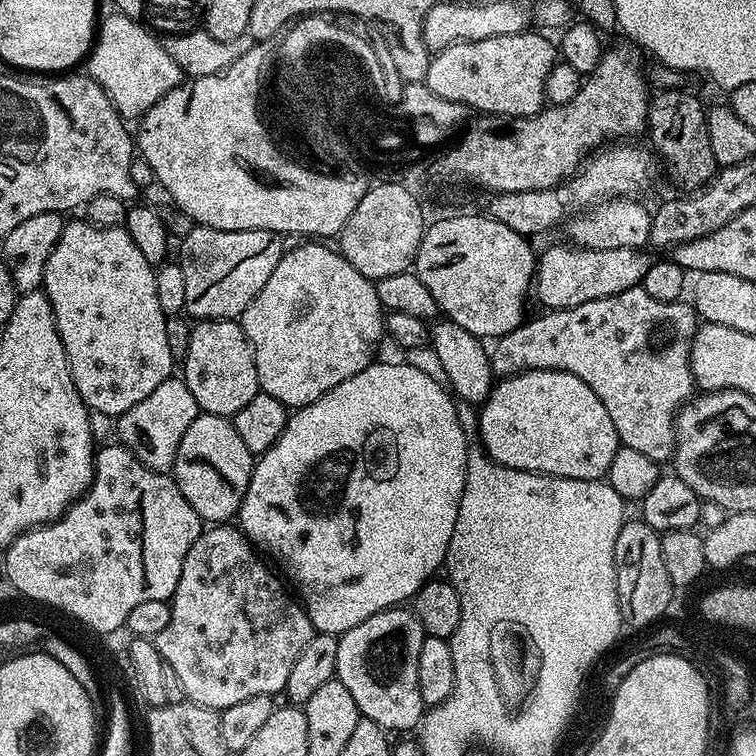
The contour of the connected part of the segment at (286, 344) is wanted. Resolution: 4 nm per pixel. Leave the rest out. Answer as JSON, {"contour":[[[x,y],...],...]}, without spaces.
{"contour":[[[300,242],[297,244],[300,244],[297,248],[289,247],[285,251],[278,266],[274,266],[274,274],[270,274],[270,278],[266,278],[266,286],[262,286],[262,290],[258,290],[256,297],[246,306],[242,317],[242,327],[248,339],[248,345],[254,354],[254,366],[258,370],[261,392],[270,394],[270,398],[278,398],[278,402],[282,402],[289,410],[313,404],[315,400],[322,398],[322,394],[326,394],[330,390],[334,390],[334,386],[346,382],[346,378],[354,378],[354,374],[358,374],[377,359],[376,351],[380,348],[380,339],[383,341],[386,336],[386,312],[378,302],[375,283],[366,279],[362,274],[358,274],[358,270],[354,270],[354,266],[350,266],[350,262],[346,262],[346,258],[341,256],[335,247],[327,248],[324,245],[327,243],[324,242]]]}

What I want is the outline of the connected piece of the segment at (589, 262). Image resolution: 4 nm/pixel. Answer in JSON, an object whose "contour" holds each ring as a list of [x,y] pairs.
{"contour":[[[571,243],[556,244],[543,253],[536,261],[534,296],[541,300],[548,310],[582,306],[582,302],[594,302],[598,298],[610,298],[622,294],[622,290],[637,287],[643,281],[646,270],[653,263],[647,251],[634,248],[611,248],[594,250]]]}

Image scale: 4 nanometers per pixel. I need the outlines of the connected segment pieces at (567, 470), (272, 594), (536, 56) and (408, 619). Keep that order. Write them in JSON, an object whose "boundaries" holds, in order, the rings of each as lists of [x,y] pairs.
{"boundaries":[[[[530,370],[519,372],[513,376],[497,379],[492,385],[492,393],[479,405],[480,412],[480,440],[479,447],[483,448],[484,455],[490,457],[507,468],[517,468],[523,472],[542,472],[546,476],[561,476],[562,478],[578,478],[579,480],[603,480],[610,470],[610,462],[614,462],[614,454],[622,447],[618,438],[618,430],[614,430],[614,422],[610,422],[610,414],[606,414],[606,406],[602,406],[602,398],[582,382],[582,378],[574,378],[574,374],[562,370]]],[[[236,526],[205,527],[201,531],[200,537],[194,542],[194,546],[190,546],[190,554],[186,554],[184,574],[181,576],[176,587],[176,592],[170,601],[172,606],[170,610],[170,622],[166,626],[166,630],[159,632],[154,639],[156,649],[162,654],[164,663],[170,666],[170,670],[174,670],[174,674],[178,674],[178,682],[180,683],[179,691],[181,693],[185,692],[188,695],[185,697],[193,704],[201,704],[207,708],[223,710],[230,706],[238,706],[238,702],[246,702],[246,698],[255,698],[257,694],[266,694],[267,696],[275,697],[277,694],[283,693],[286,686],[286,678],[290,678],[290,670],[294,666],[294,661],[298,659],[298,654],[302,654],[306,642],[310,642],[310,638],[314,635],[314,629],[308,617],[308,609],[304,607],[299,599],[294,598],[294,596],[292,600],[291,594],[284,589],[285,581],[279,575],[276,577],[260,561],[259,555],[261,556],[261,553],[257,551],[252,541]]],[[[525,30],[518,34],[484,38],[482,41],[459,41],[457,44],[446,46],[435,53],[428,61],[427,86],[438,94],[438,98],[446,98],[455,104],[464,104],[470,110],[476,108],[480,114],[490,116],[533,116],[545,107],[544,91],[548,85],[548,75],[558,62],[558,48],[539,31]]],[[[408,606],[387,608],[366,622],[358,622],[350,630],[346,630],[338,639],[338,666],[335,679],[350,690],[354,702],[358,706],[361,717],[370,722],[378,722],[378,726],[389,733],[408,734],[423,720],[426,705],[422,702],[422,694],[418,690],[418,654],[422,650],[422,642],[426,633],[422,622]]]]}

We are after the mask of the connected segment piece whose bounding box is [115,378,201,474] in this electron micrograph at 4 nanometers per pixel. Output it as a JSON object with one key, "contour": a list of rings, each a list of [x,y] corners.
{"contour":[[[169,378],[158,386],[158,390],[146,394],[138,406],[130,406],[115,421],[119,443],[136,455],[150,470],[171,473],[176,467],[178,442],[182,442],[182,434],[186,434],[190,422],[201,413],[198,402],[194,402],[194,394],[190,394],[190,386],[182,378]]]}

